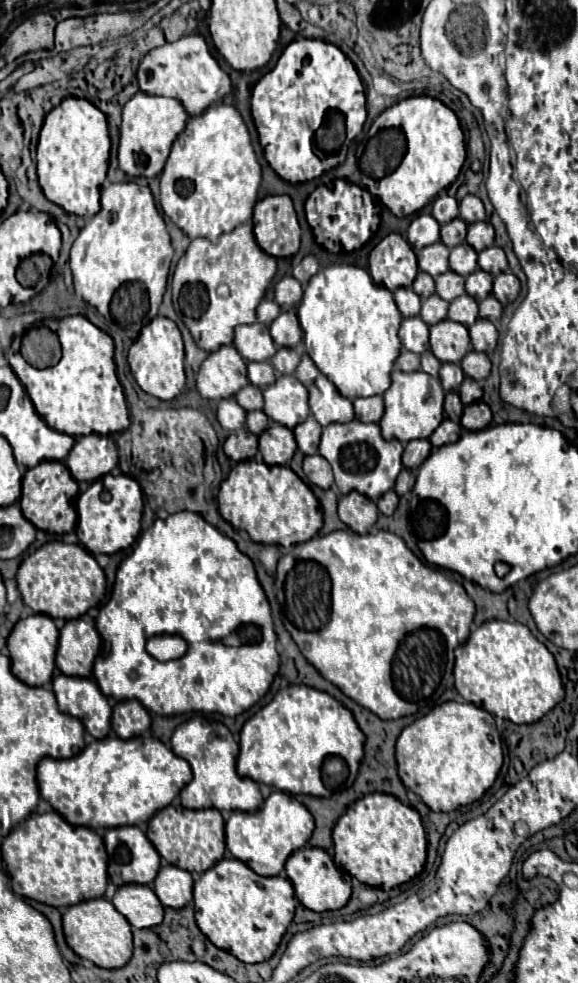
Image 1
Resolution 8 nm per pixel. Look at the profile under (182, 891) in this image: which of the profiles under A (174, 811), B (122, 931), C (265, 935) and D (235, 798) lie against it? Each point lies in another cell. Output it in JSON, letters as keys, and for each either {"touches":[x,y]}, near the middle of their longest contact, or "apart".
{"A":{"touches":[180,867]},"B":"apart","C":{"touches":[192,890]},"D":"apart"}

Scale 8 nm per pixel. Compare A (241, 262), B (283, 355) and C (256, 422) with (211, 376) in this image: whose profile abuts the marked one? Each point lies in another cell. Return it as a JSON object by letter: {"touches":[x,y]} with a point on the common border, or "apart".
{"A":{"touches":[220,346]},"B":"apart","C":"apart"}

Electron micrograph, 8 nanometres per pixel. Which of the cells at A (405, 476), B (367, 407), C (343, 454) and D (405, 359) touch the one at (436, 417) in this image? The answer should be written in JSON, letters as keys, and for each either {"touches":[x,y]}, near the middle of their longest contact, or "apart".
{"A":"apart","B":{"touches":[383,407]},"C":{"touches":[388,439]},"D":{"touches":[406,371]}}

